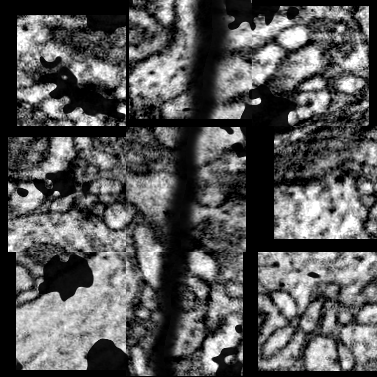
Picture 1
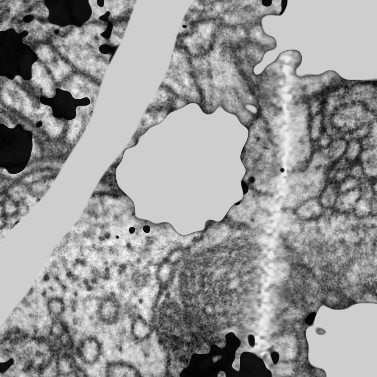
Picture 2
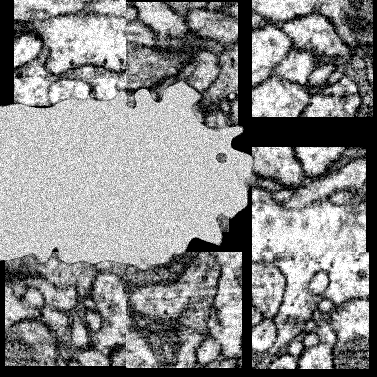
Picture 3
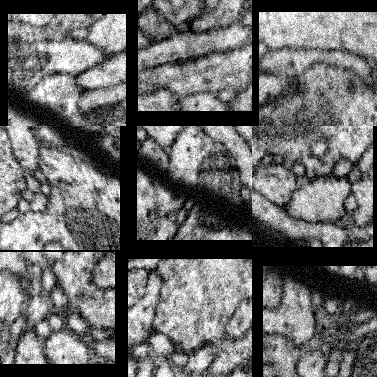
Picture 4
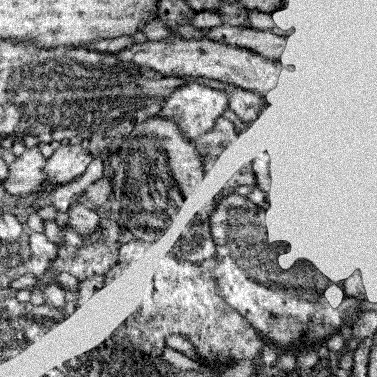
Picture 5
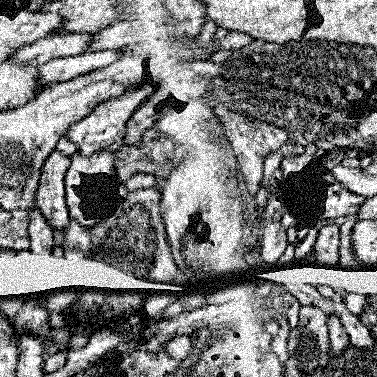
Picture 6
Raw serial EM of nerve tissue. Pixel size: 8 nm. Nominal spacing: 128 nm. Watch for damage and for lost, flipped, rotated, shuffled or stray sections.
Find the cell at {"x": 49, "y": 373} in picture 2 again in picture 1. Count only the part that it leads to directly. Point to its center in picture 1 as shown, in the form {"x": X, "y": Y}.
{"x": 345, "y": 357}

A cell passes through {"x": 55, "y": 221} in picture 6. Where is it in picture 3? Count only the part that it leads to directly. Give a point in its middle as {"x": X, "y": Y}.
{"x": 330, "y": 111}

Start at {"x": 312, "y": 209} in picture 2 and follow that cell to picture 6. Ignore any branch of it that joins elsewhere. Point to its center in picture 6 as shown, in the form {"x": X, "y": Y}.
{"x": 275, "y": 242}

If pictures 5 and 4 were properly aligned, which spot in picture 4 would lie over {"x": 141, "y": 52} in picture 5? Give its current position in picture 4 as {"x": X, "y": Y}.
{"x": 236, "y": 64}

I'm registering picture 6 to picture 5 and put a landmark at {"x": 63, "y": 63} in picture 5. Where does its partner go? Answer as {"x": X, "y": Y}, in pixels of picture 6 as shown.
{"x": 305, "y": 55}

